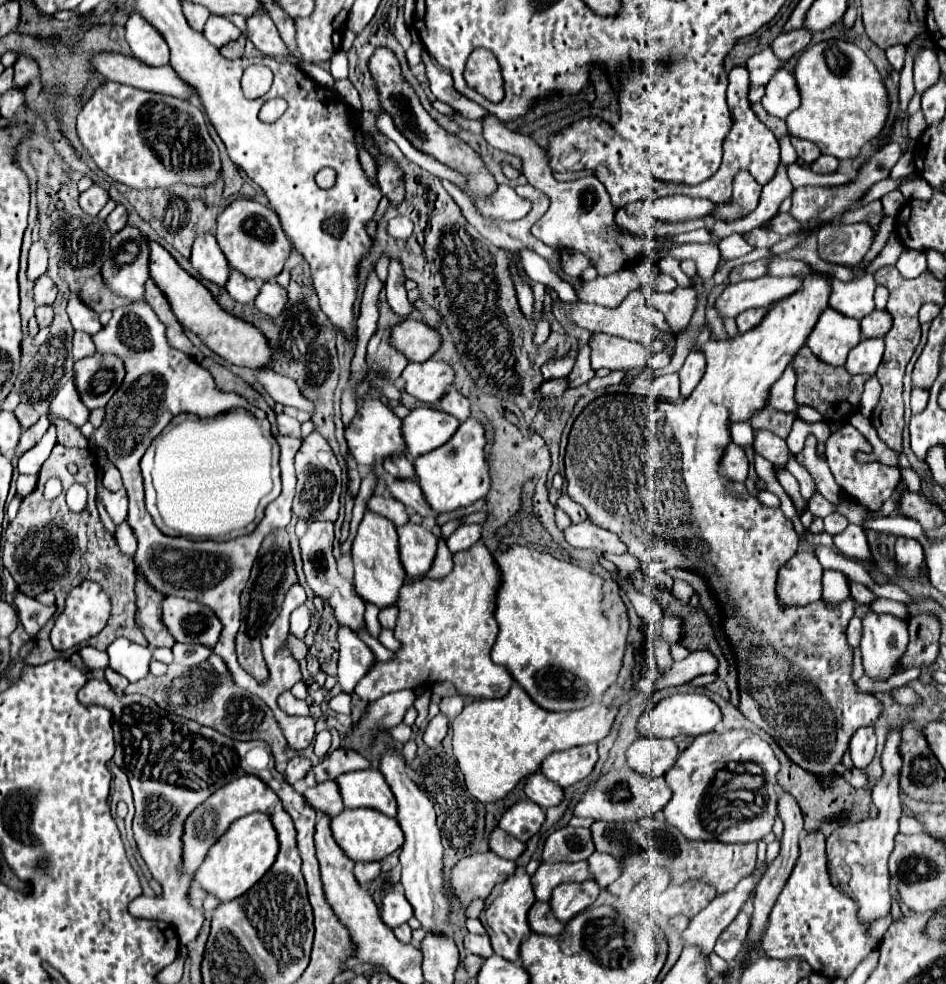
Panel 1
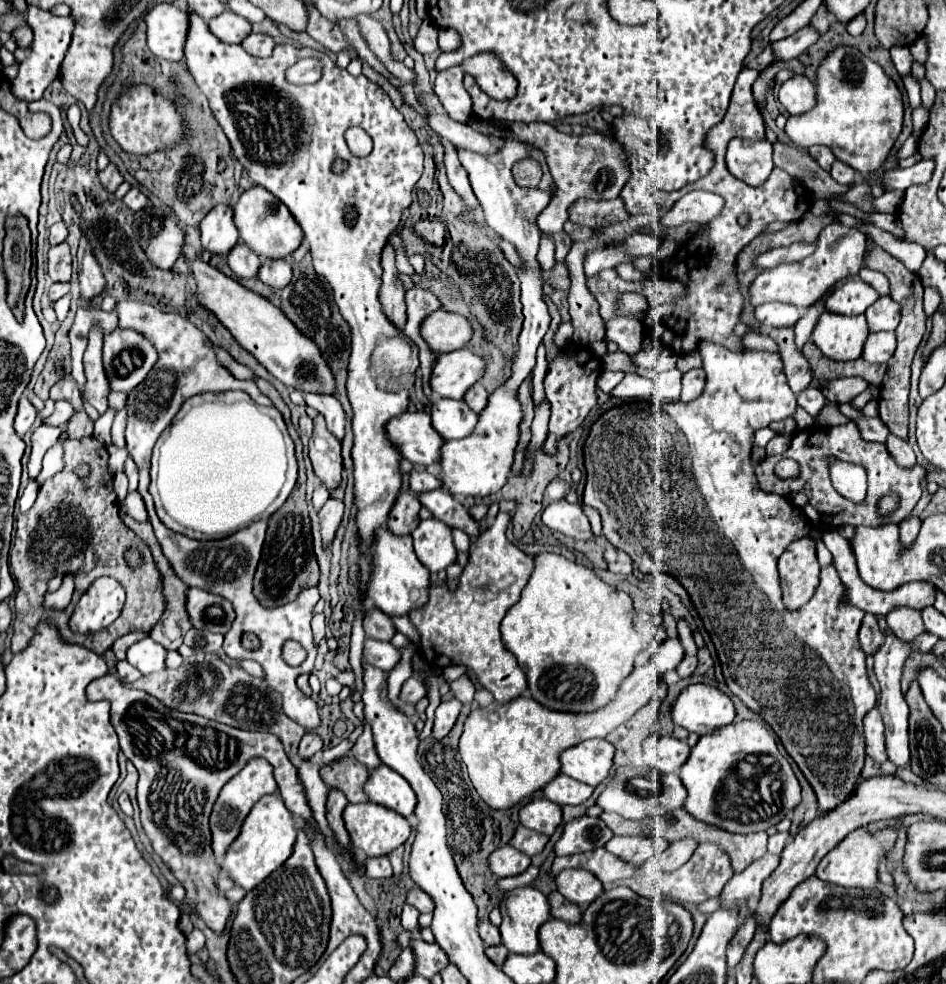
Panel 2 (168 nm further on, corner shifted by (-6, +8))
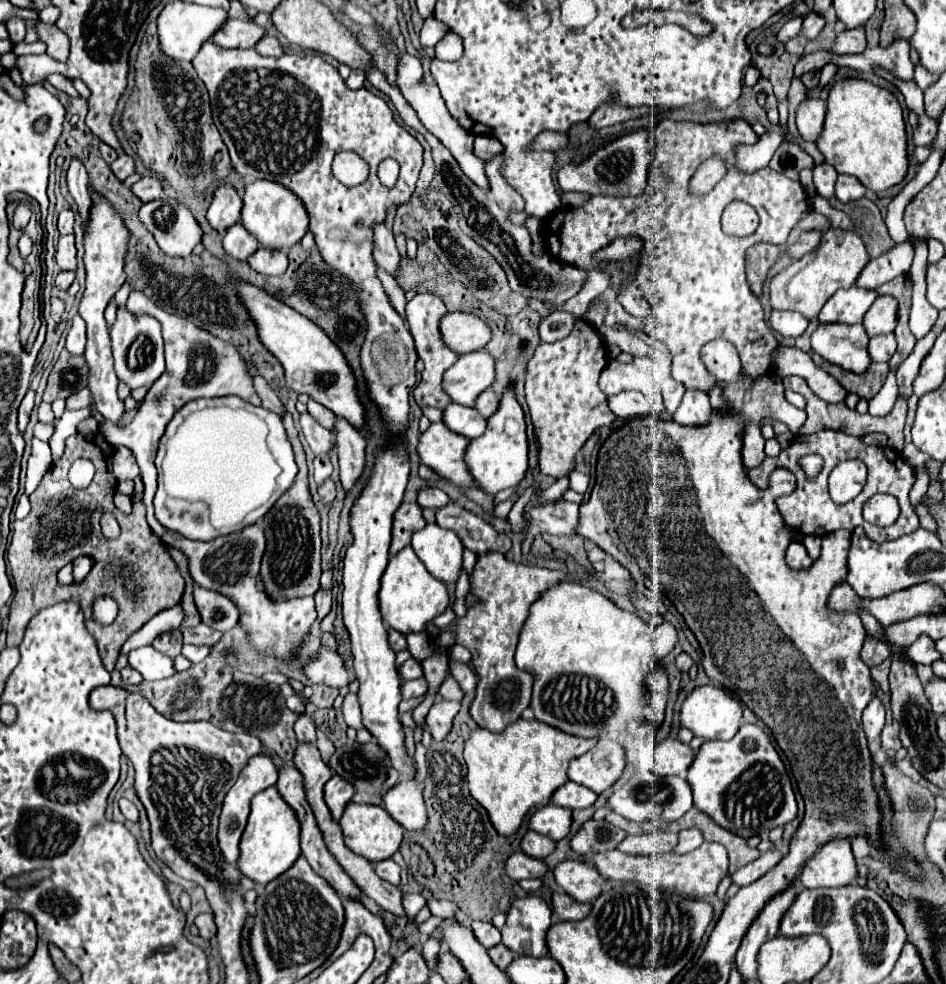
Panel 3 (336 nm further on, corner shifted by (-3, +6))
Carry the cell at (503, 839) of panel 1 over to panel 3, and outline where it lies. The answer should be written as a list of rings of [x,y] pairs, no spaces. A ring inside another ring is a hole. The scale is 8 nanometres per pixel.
[[[527,831],[527,835],[521,841],[521,849],[523,849],[523,853],[527,853],[535,859],[545,859],[547,855],[551,855],[555,851],[555,841],[545,835],[539,835],[535,831]]]

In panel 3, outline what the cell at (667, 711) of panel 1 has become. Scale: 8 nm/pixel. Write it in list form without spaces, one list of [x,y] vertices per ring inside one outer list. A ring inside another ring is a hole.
[[[697,687],[681,707],[681,725],[705,739],[731,739],[741,727],[741,705],[721,687]]]

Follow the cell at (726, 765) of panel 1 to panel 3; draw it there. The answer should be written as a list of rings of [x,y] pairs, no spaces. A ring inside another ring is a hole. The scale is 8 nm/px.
[[[743,725],[729,741],[705,741],[687,771],[687,781],[693,789],[695,807],[713,817],[713,821],[723,829],[743,839],[749,839],[753,835],[767,835],[771,829],[783,827],[793,821],[797,815],[797,801],[785,765],[767,733],[757,725]]]

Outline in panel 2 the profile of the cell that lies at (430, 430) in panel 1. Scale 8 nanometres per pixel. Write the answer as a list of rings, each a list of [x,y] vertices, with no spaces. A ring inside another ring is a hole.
[[[440,399],[430,411],[432,427],[444,441],[462,439],[474,431],[478,415],[464,403],[456,399]]]

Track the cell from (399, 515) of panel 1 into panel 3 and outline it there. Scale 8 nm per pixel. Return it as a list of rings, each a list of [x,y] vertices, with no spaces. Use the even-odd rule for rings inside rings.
[[[403,503],[393,517],[393,541],[391,541],[391,555],[399,553],[403,547],[411,543],[411,535],[423,529],[427,523],[421,515],[421,507],[417,503]]]

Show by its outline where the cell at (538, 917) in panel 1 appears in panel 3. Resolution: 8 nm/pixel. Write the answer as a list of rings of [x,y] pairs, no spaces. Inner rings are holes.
[[[563,891],[553,893],[553,909],[561,921],[579,921],[585,919],[591,911],[591,903],[577,903]]]

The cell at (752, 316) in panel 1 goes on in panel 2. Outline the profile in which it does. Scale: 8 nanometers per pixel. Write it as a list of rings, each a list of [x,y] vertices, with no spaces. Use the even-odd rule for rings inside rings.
[[[764,303],[754,309],[754,317],[762,329],[792,327],[800,319],[800,311],[786,303]]]

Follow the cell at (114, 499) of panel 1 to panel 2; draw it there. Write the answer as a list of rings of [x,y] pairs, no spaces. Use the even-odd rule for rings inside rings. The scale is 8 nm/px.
[[[128,457],[128,461],[126,461],[126,477],[128,477],[128,481],[130,481],[130,485],[128,485],[128,493],[132,493],[132,491],[136,491],[136,487],[138,487],[138,469],[136,469],[136,465],[134,465],[134,461]]]

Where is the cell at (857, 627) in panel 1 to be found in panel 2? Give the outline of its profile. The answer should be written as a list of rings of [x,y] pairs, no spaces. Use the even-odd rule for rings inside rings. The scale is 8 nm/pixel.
[[[864,615],[862,625],[860,625],[860,645],[864,649],[864,653],[872,655],[874,649],[884,641],[882,631],[878,629],[876,617],[874,615]]]

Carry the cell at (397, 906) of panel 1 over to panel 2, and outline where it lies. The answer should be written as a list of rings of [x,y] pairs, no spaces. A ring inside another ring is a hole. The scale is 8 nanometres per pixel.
[[[414,887],[414,889],[408,891],[406,903],[410,903],[412,907],[416,907],[420,913],[432,913],[432,909],[434,909],[432,899],[420,887]]]

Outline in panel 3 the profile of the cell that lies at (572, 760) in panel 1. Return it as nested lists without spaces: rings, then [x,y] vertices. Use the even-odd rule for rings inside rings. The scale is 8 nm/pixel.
[[[599,739],[591,751],[571,761],[569,779],[601,795],[621,777],[625,765],[625,749],[617,741]]]

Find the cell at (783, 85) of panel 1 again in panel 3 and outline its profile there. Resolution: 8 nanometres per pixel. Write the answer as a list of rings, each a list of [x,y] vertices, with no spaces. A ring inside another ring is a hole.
[[[805,99],[797,109],[797,129],[803,141],[817,143],[819,133],[823,131],[825,121],[825,101],[823,99]]]

